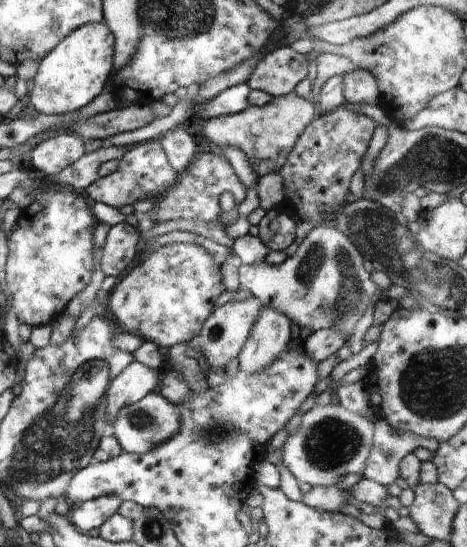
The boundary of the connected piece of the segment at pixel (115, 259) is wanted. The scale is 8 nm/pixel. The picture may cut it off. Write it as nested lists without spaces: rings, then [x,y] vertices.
[[[127,222],[113,225],[106,236],[101,258],[101,268],[105,276],[119,276],[127,266],[138,258],[140,233]]]

